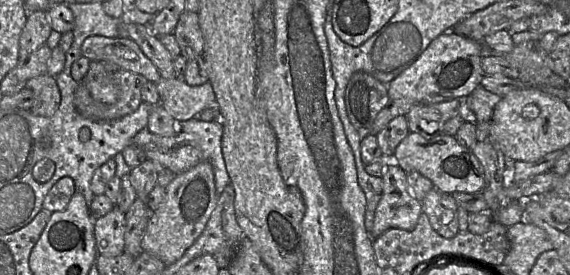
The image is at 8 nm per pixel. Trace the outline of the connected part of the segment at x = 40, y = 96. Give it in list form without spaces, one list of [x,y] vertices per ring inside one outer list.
[[[48,73],[27,81],[25,88],[32,90],[35,102],[31,113],[41,117],[53,116],[59,108],[61,94],[55,77]]]

